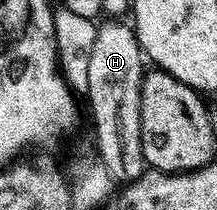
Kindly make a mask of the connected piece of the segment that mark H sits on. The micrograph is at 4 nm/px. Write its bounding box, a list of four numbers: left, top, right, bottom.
[86,17,146,184]

